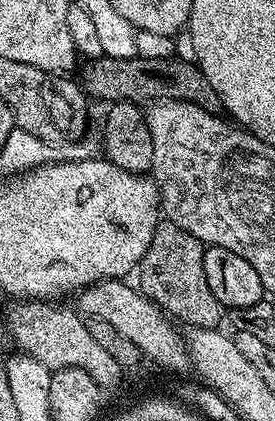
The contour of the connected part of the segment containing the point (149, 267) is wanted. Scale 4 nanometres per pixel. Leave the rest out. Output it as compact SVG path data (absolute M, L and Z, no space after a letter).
M162 222L154 230L154 238L150 238L150 246L139 262L138 288L173 321L191 328L219 329L222 309L218 298L214 298L214 290L210 290L210 282L206 282L204 250L205 245L186 228Z

